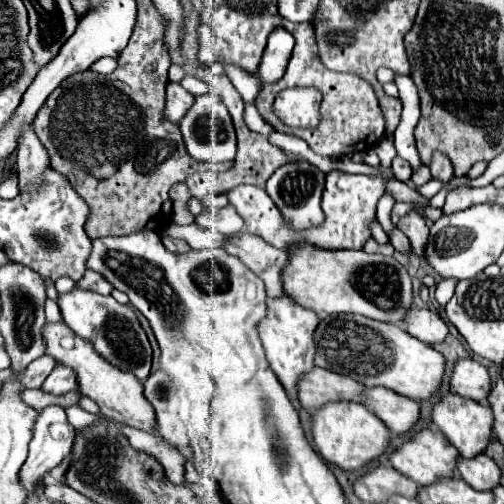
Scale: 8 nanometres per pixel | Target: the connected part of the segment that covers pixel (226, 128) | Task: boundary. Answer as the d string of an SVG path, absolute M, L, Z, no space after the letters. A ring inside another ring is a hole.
M215 94L197 96L193 106L181 118L179 128L181 128L181 134L183 134L185 148L195 160L225 162L225 160L233 160L235 158L235 152L237 152L235 128L233 128L231 116L229 116L229 112L227 112L227 108L225 108L225 104L221 102L219 96L215 96Z

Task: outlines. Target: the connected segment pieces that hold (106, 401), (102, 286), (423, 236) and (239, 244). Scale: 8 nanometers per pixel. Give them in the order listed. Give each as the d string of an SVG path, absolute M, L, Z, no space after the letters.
M45 324L43 336L47 342L47 354L53 356L59 364L71 366L77 372L77 382L81 386L81 392L99 406L99 412L105 418L145 432L155 430L155 410L149 404L149 400L143 396L141 382L133 374L115 370L115 366L107 366L107 362L103 362L103 358L99 358L99 354L95 354L95 350L91 350L91 346L83 342L83 338L71 334L71 330L67 330L65 324Z
M87 270L83 274L83 278L77 282L77 288L83 288L83 290L91 290L91 292L99 292L103 296L109 296L113 286L107 284L107 280L101 276L101 274L95 274L93 270Z
M411 212L407 216L403 216L399 222L397 222L397 228L403 230L407 234L407 238L411 240L411 246L413 246L413 252L419 256L419 258L425 258L425 246L427 246L427 240L429 240L429 228L425 226L425 220L419 212Z
M245 230L239 232L239 236L231 236L223 248L229 254L235 254L237 258L241 258L241 262L249 270L255 270L255 274L263 278L269 298L285 296L281 272L287 266L287 254L283 250L273 248L263 238L253 236Z

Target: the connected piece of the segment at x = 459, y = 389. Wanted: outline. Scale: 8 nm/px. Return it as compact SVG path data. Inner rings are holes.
M459 360L453 370L451 388L463 398L481 402L491 392L491 376L487 368L475 360Z

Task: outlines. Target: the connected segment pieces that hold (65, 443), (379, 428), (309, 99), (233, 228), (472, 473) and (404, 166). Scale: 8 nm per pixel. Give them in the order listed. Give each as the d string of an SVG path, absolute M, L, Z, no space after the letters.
M47 406L39 412L35 424L33 424L33 438L29 442L29 456L23 464L19 476L27 492L33 492L33 488L65 458L71 454L71 446L75 442L75 428L69 424L65 410L61 406Z
M339 402L339 404L327 404L313 414L313 438L317 450L327 462L343 470L357 470L367 466L371 460L379 458L383 452L387 452L391 442L391 432L375 414L367 410L365 404Z
M291 88L279 92L275 100L275 114L289 126L311 128L319 122L321 94L311 88Z
M231 204L219 210L205 210L201 216L195 218L195 222L205 228L215 228L223 234L237 234L243 228L243 220Z
M485 454L477 458L459 458L457 474L475 490L493 490L501 484L501 470L499 466Z
M395 156L393 158L393 172L395 172L395 178L397 180L403 180L407 182L411 178L411 166L407 160L403 160L401 156Z

